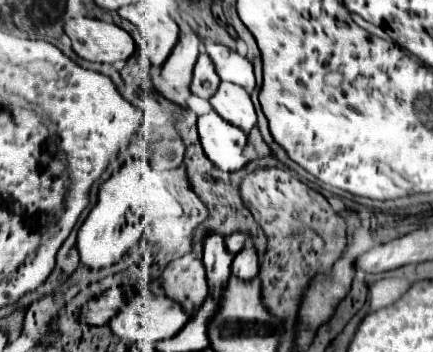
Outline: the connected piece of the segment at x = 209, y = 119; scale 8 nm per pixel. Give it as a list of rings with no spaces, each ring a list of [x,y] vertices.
[[[216,111],[200,115],[198,135],[208,159],[222,171],[238,171],[248,159],[242,155],[246,135],[242,129],[224,121]]]

